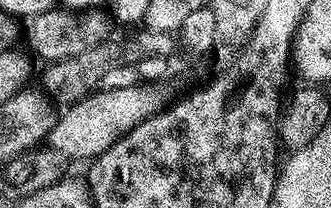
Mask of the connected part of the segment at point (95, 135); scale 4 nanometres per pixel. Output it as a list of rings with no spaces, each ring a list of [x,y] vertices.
[[[137,85],[141,87],[113,87],[110,91],[104,89],[88,95],[83,101],[79,101],[74,107],[68,108],[58,118],[56,125],[51,129],[48,142],[59,153],[68,155],[70,160],[92,160],[102,155],[115,141],[119,141],[131,129],[138,127],[147,117],[161,110],[160,86]]]

